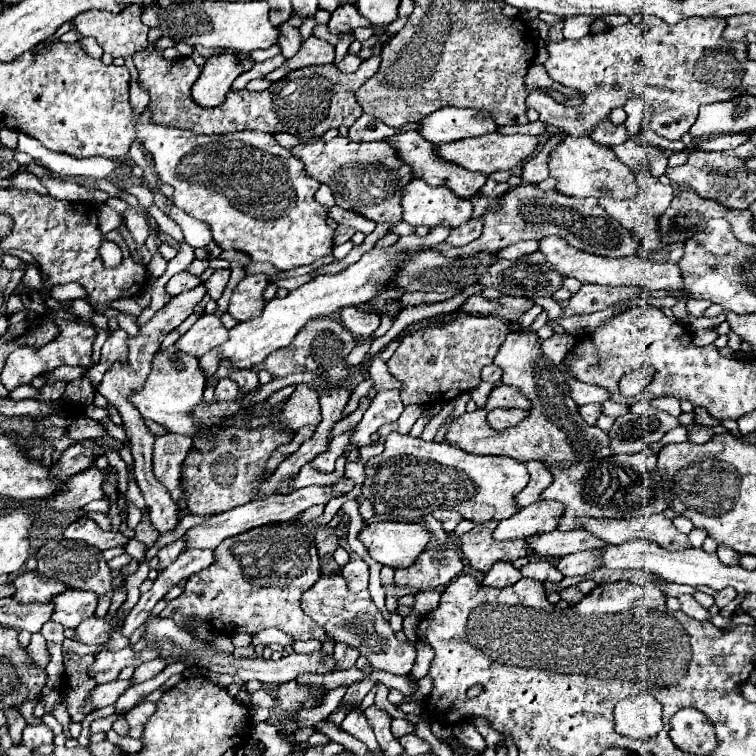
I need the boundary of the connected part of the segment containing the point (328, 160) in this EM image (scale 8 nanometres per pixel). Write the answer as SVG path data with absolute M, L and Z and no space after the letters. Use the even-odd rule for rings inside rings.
M336 136L330 142L314 138L292 148L292 154L304 164L308 176L330 186L336 206L362 214L376 224L384 222L388 228L402 220L400 200L404 186L412 182L414 176L412 168L398 158L398 152L390 146L388 138L376 142L352 142L348 136Z

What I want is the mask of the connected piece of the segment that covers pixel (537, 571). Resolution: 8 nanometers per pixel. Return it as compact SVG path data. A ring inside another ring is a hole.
M532 560L526 566L522 566L522 576L524 578L532 578L538 582L550 580L550 582L560 582L564 576L558 572L556 566L552 566L548 560Z

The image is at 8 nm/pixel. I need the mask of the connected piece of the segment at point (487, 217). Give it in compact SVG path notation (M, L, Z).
M522 184L518 188L510 188L508 194L498 198L498 202L488 208L484 214L484 230L482 236L476 238L472 244L454 248L446 242L432 246L430 250L446 256L446 258L458 258L458 256L472 256L478 252L496 252L500 248L506 248L510 244L522 242L522 240L540 240L544 236L560 236L566 238L568 244L574 248L580 248L588 254L608 256L608 258L624 258L630 254L636 254L638 244L632 240L630 232L622 228L616 220L612 220L604 208L598 204L596 198L576 200L570 196L560 196L556 190L542 192L538 186Z

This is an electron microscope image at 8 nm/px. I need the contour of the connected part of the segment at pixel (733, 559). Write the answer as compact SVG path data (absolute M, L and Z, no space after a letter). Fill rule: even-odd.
M718 546L718 558L724 562L724 564L738 564L738 560L740 560L740 554L736 552L736 550L732 550L730 546Z

